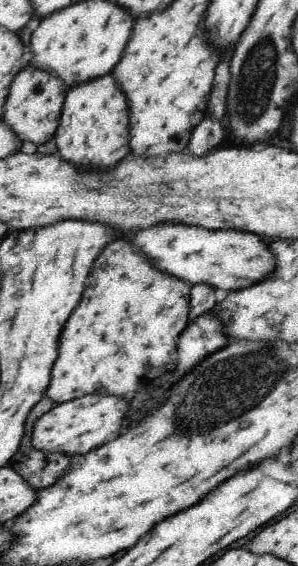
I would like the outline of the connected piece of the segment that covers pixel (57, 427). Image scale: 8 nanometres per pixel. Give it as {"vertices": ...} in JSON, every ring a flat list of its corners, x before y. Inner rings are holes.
{"vertices":[[87,395,69,403,53,405,53,409,47,415,41,415,41,419,33,425,31,445,37,451,43,451,47,455,87,455,93,449,99,449,107,441,115,439,125,429,125,411,129,403,121,397,107,397,107,395]]}

